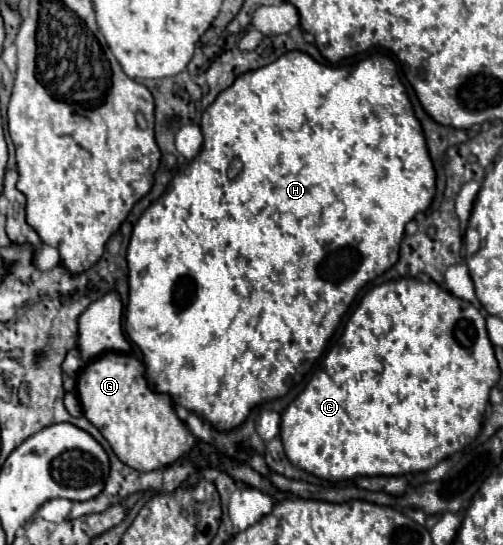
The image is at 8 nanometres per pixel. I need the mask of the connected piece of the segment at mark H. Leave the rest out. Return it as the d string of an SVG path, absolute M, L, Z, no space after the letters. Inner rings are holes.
M287 51L277 61L239 75L229 89L221 91L213 105L205 109L201 131L205 143L199 157L187 171L171 179L167 191L141 215L133 229L127 249L129 305L125 327L131 341L143 351L151 387L169 393L175 403L195 411L219 431L225 431L241 425L251 409L285 395L289 389L287 379L301 365L311 365L319 359L357 293L397 263L405 225L433 201L435 169L423 129L397 77L395 61L383 53L363 59L359 65L323 65L303 51ZM235 157L241 159L243 169L235 179L229 179L227 169Z

